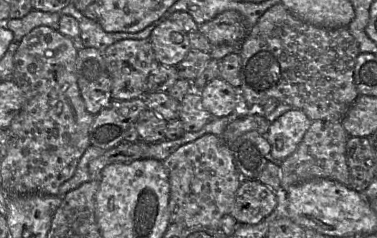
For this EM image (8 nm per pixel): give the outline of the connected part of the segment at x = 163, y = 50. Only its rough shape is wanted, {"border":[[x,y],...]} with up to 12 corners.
{"border":[[162,20],[149,37],[159,64],[191,50],[182,25]]}

